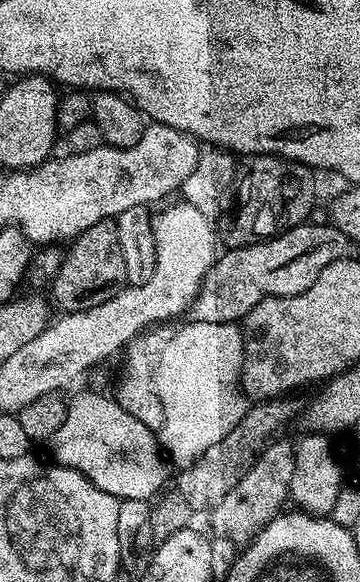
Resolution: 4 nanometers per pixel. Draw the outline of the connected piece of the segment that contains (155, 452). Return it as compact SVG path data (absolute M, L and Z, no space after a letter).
M80 394L76 399L73 397L68 404L66 420L62 420L62 428L54 432L54 436L50 439L50 446L52 446L53 456L56 457L53 459L59 465L69 466L82 472L82 476L86 476L94 485L102 488L102 492L110 492L110 496L115 498L126 501L149 501L155 499L165 489L164 477L167 476L168 470L170 471L170 466L162 457L159 441L154 437L153 430L130 416L125 408L119 406L115 397L108 395L107 398L104 394Z

